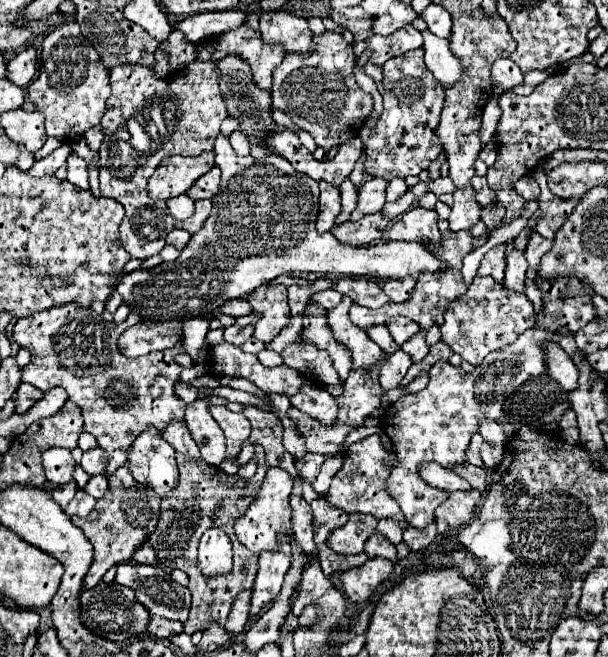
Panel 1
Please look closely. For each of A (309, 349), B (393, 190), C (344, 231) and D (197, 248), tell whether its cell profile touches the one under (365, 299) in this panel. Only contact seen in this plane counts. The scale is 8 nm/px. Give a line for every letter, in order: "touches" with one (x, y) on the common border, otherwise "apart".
A: apart
B: apart
C: apart
D: touches (359, 277)

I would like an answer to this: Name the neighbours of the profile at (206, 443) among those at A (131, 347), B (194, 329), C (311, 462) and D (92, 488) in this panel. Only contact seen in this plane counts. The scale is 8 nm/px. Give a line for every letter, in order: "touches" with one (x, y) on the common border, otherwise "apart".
A: apart
B: apart
C: apart
D: apart

